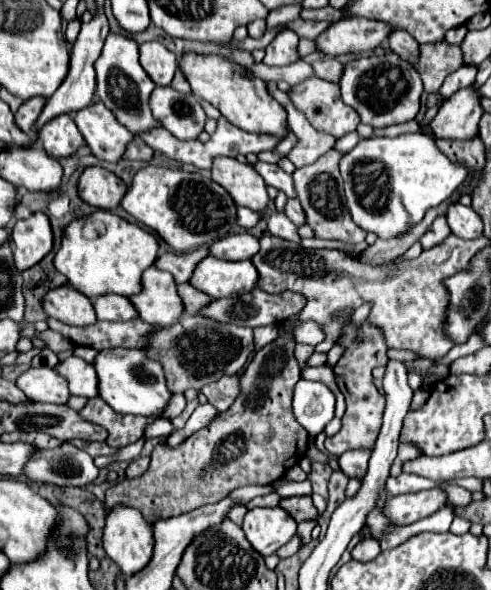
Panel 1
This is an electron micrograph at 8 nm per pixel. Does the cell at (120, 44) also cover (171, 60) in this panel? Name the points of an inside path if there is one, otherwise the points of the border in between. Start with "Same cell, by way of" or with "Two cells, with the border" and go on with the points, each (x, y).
Two cells, with the border (140, 46), (141, 65), (156, 86)

